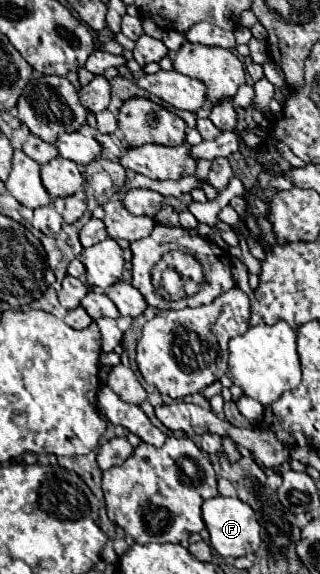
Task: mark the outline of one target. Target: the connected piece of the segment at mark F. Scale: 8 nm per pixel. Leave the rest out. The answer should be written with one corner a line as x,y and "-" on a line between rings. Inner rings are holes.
215,496
203,502
201,508
205,528
209,530
211,546
223,556
223,558
239,558
249,552
257,552
261,538
259,538
259,522
255,518
255,512
251,506
239,498
227,498
227,496

